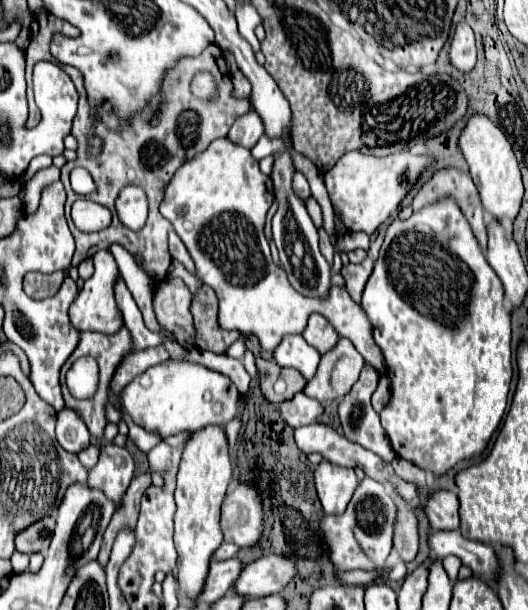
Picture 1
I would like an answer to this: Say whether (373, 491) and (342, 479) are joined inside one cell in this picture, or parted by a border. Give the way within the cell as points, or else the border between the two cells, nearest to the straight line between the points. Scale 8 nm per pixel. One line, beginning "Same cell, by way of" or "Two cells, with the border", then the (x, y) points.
Two cells, with the border (325, 515), (341, 515), (347, 509), (348, 503), (350, 503), (350, 501), (352, 500), (354, 491), (357, 489), (359, 482)

